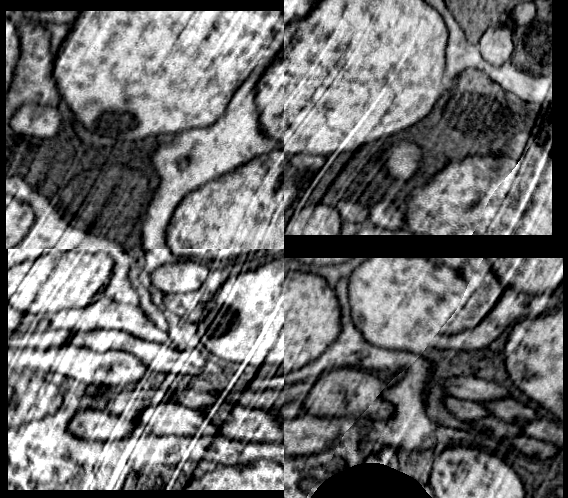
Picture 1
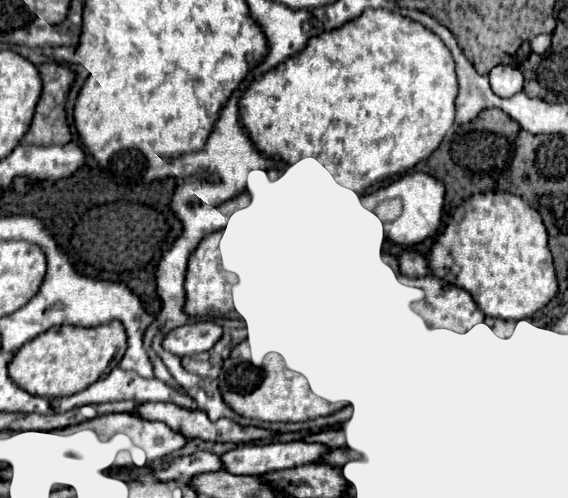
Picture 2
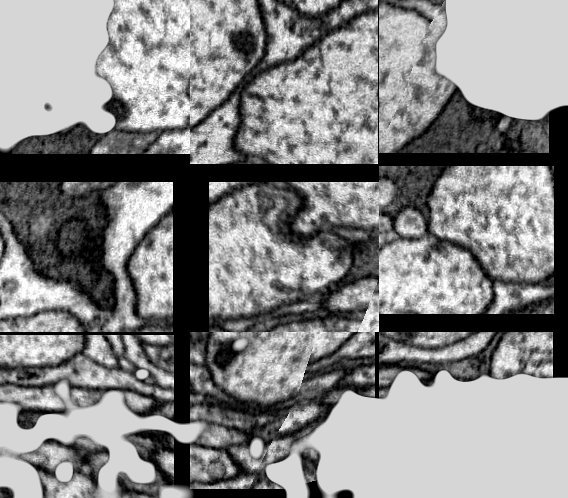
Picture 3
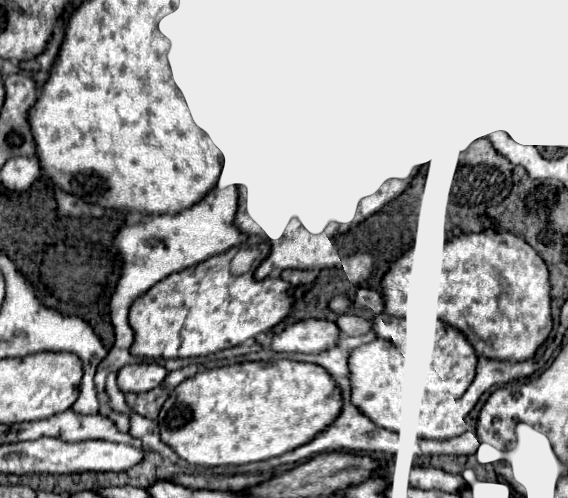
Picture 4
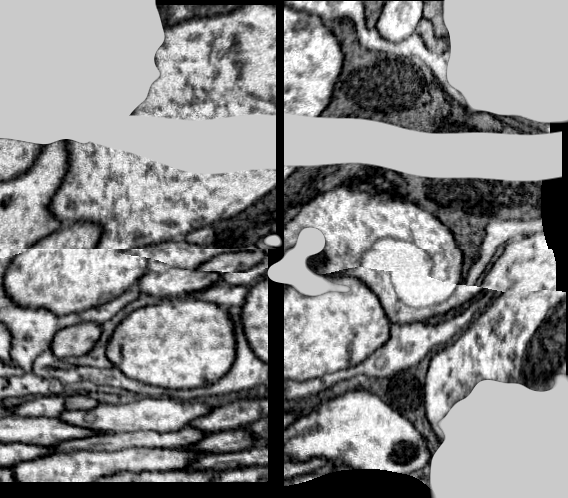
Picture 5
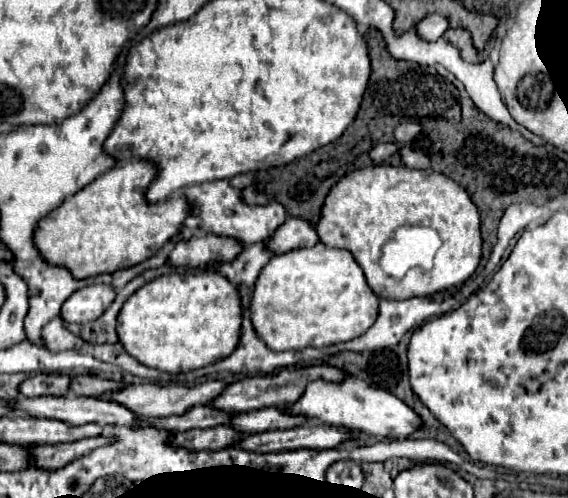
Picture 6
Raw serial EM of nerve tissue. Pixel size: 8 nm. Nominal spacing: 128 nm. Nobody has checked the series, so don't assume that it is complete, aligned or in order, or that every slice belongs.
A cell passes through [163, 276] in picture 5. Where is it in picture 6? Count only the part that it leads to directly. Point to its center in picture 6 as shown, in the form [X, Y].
[204, 250]

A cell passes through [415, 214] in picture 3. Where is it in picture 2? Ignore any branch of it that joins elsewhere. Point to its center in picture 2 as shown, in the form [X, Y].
[413, 264]

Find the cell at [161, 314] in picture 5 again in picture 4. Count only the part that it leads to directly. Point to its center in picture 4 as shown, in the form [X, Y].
[242, 413]

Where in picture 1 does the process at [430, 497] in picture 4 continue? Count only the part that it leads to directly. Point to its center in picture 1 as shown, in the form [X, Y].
[466, 410]

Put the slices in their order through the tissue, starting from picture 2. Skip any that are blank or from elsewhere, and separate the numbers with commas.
2, 1, 4, 3, 6, 5

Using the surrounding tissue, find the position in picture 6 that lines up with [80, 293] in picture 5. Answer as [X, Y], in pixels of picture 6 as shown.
[87, 259]

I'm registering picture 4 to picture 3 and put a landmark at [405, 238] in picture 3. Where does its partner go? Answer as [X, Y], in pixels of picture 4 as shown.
[368, 342]

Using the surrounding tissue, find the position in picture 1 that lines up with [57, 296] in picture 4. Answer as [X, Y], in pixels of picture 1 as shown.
[71, 221]

